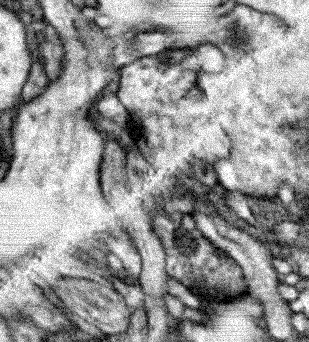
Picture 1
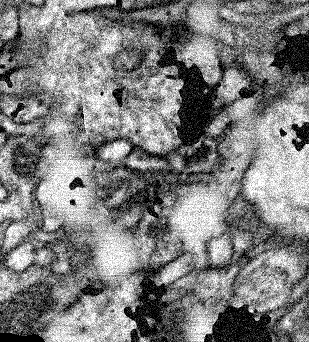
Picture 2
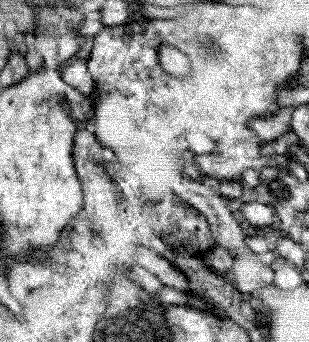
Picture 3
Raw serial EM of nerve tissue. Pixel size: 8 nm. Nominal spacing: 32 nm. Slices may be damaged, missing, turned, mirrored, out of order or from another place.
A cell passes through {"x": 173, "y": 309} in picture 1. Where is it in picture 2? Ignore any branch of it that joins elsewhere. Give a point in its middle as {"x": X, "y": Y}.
{"x": 212, "y": 285}

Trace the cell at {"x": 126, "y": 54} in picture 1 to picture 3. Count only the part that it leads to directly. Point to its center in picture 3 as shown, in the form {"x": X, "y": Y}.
{"x": 92, "y": 26}

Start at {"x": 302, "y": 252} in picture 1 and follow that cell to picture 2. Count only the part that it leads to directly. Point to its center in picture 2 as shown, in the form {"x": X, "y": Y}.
{"x": 15, "y": 233}

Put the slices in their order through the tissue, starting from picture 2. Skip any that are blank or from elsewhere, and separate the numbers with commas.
2, 3, 1

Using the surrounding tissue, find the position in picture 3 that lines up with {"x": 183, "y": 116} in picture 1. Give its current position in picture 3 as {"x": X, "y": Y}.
{"x": 154, "y": 99}

